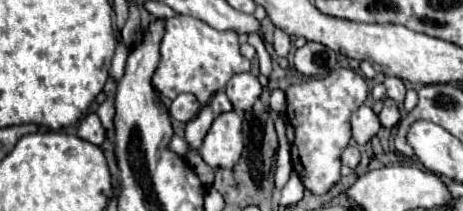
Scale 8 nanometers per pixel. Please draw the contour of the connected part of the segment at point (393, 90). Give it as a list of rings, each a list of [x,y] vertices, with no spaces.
[[[385,76],[383,84],[387,88],[387,96],[393,98],[399,104],[399,108],[403,108],[401,104],[403,104],[403,98],[405,98],[405,92],[407,92],[403,80],[401,78],[395,78],[395,76]]]

